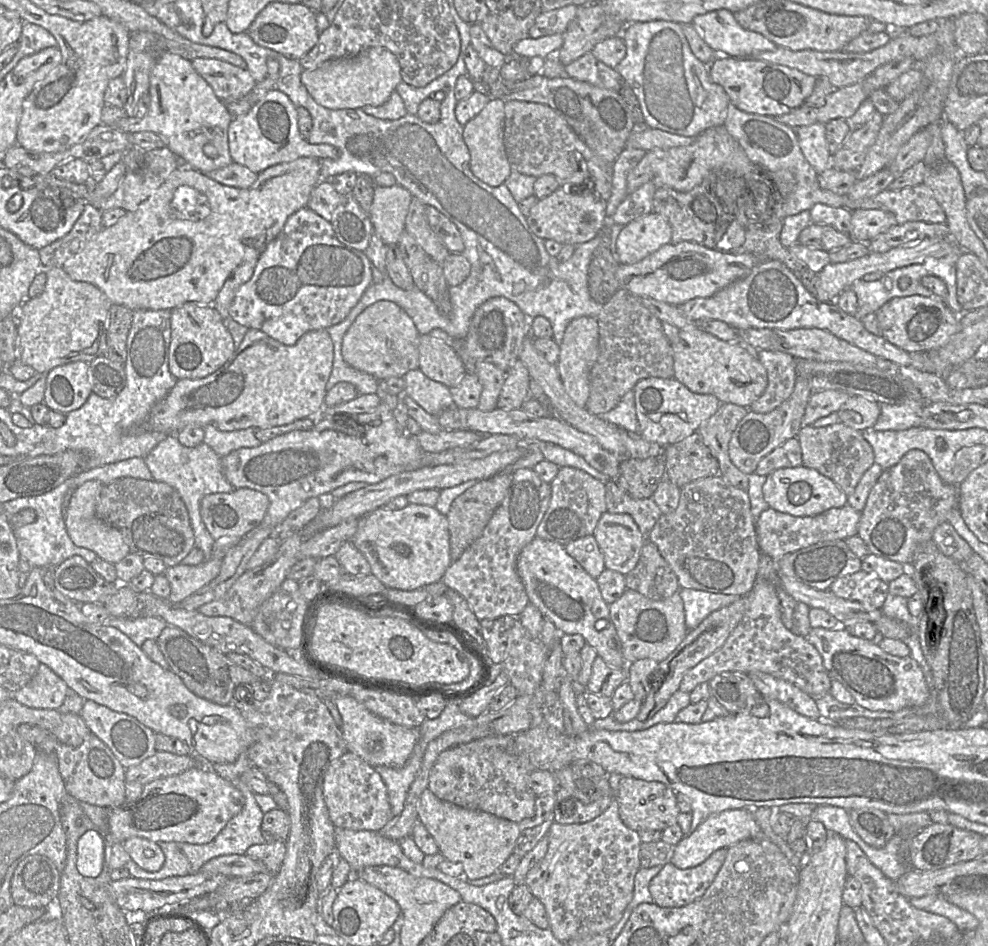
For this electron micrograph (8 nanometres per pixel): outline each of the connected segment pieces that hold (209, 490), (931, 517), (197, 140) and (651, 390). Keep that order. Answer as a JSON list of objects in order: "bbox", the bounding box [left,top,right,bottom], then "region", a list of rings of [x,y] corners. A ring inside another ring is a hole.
[{"bbox":[145,434,234,561],"region":[[[174,434],[167,435],[155,446],[146,455],[145,463],[154,480],[164,482],[178,491],[189,514],[195,537],[195,547],[203,552],[204,561],[210,559],[213,556],[215,540],[201,518],[200,503],[208,494],[229,493],[234,490],[223,474],[222,457],[204,442],[196,447],[186,447],[179,442],[177,435]]]},{"bbox":[856,450,958,571],"region":[[[910,450],[896,465],[884,470],[870,490],[865,507],[860,512],[856,535],[865,542],[871,554],[905,564],[908,571],[917,548],[933,539],[935,528],[947,522],[948,514],[955,508],[958,508],[958,487],[940,478],[926,453]]]},{"bbox":[113,52,233,172],"region":[[[167,52],[155,64],[149,76],[150,106],[143,118],[125,116],[113,128],[126,133],[151,131],[159,134],[187,166],[210,172],[233,162],[229,150],[228,129],[233,120],[226,102],[218,98],[212,87],[191,64],[180,55]]]},{"bbox":[633,378,721,447],"region":[[[646,378],[638,381],[633,391],[640,435],[663,447],[697,432],[700,425],[715,414],[721,404],[714,395],[693,393],[675,378]]]}]

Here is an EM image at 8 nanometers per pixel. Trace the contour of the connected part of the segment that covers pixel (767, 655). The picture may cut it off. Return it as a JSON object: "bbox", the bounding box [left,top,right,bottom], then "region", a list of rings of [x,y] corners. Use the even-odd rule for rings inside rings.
{"bbox":[679,577,832,699],"region":[[[757,577],[746,596],[749,607],[741,622],[718,650],[684,675],[679,690],[690,693],[699,684],[708,683],[723,672],[748,674],[759,671],[795,685],[814,699],[828,694],[832,679],[823,666],[819,652],[804,636],[794,634],[782,622],[778,588],[772,582]]]}

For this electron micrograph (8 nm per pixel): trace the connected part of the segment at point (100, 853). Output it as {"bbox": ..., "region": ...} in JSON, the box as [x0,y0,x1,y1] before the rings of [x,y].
{"bbox":[77,831,107,877],"region":[[[86,831],[77,843],[77,868],[81,875],[97,877],[105,865],[107,841],[103,831]]]}

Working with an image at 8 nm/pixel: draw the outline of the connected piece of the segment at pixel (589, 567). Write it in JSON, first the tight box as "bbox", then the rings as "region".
{"bbox":[564,535,606,579],"region":[[[594,535],[578,538],[564,546],[567,553],[594,579],[597,579],[606,568],[603,553]]]}

